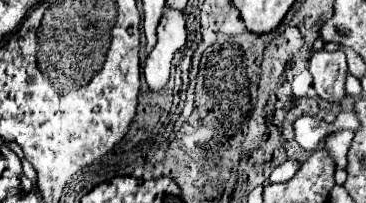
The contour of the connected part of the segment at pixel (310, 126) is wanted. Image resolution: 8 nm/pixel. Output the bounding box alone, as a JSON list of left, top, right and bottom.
[293,115,345,151]

